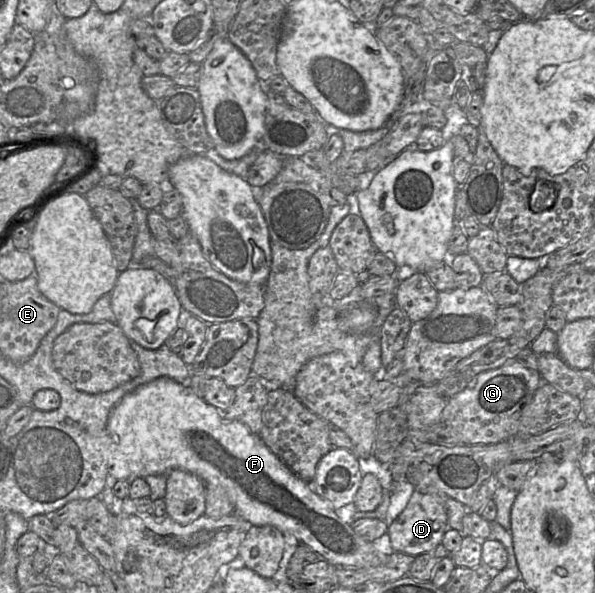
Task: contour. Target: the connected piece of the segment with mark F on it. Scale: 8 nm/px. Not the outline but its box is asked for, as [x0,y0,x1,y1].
[107,377,394,569]

